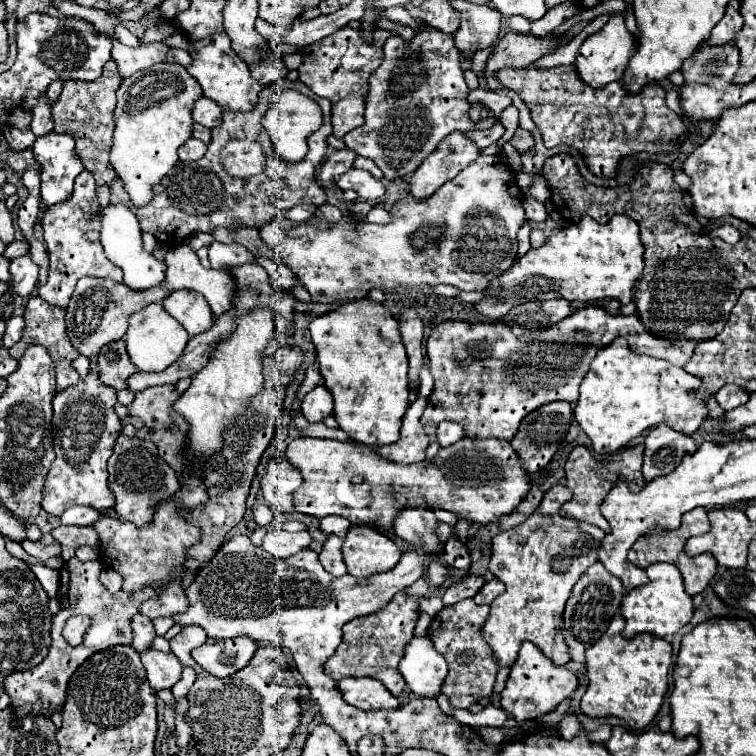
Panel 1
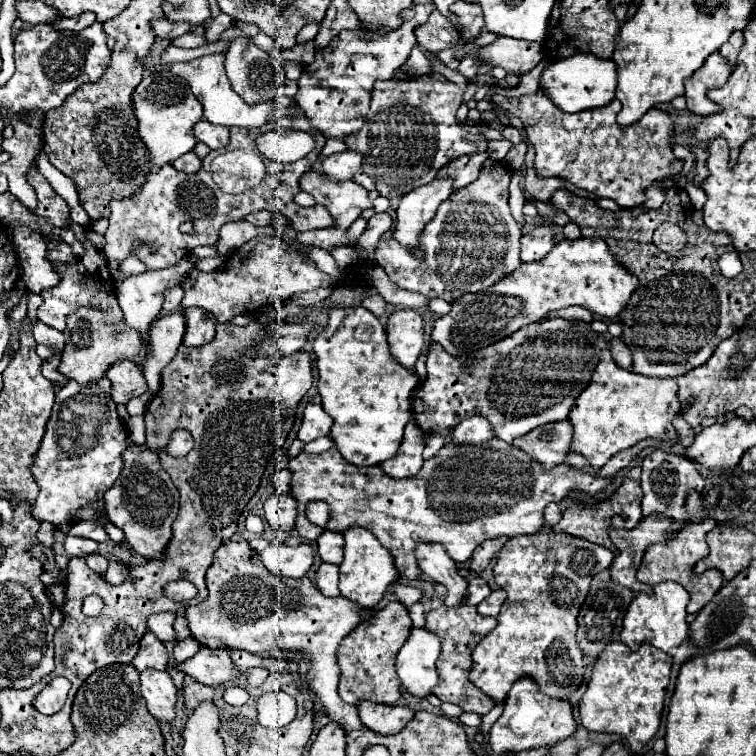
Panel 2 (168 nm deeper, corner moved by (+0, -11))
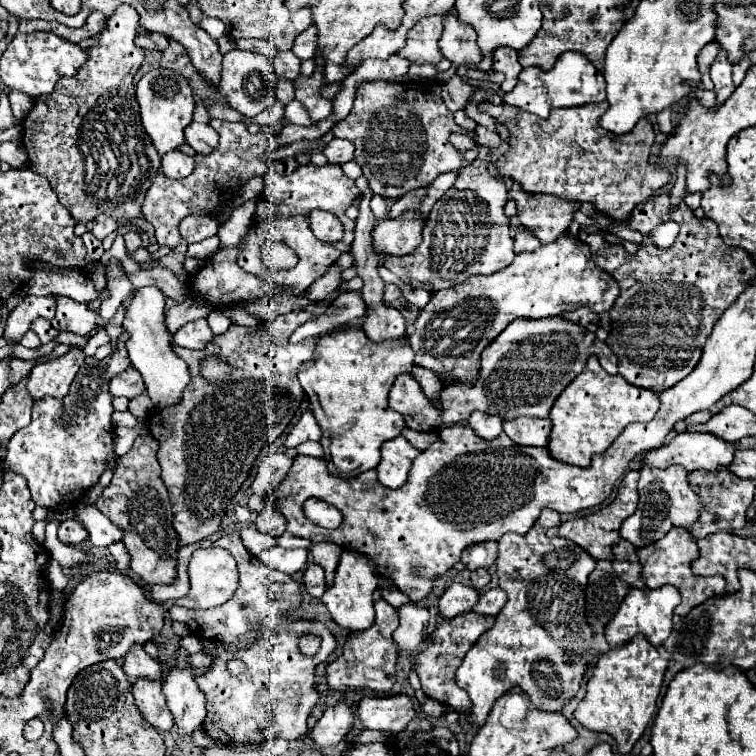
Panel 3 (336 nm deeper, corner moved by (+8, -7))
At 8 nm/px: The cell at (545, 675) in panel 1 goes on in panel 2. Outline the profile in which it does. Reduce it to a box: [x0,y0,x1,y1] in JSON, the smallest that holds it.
[489,677,575,755]

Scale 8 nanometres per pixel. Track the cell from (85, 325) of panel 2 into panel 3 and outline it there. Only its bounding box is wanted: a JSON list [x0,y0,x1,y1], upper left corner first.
[27,347,87,399]

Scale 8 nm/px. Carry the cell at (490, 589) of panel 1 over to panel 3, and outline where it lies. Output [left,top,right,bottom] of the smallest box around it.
[473,587,507,615]

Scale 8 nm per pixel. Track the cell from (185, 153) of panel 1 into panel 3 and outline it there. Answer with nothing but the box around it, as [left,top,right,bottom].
[161,151,195,179]

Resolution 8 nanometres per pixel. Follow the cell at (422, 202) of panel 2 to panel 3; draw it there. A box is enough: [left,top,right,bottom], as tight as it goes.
[373,211,425,255]

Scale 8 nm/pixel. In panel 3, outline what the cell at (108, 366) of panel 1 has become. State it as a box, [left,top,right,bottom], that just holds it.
[109,367,145,399]

